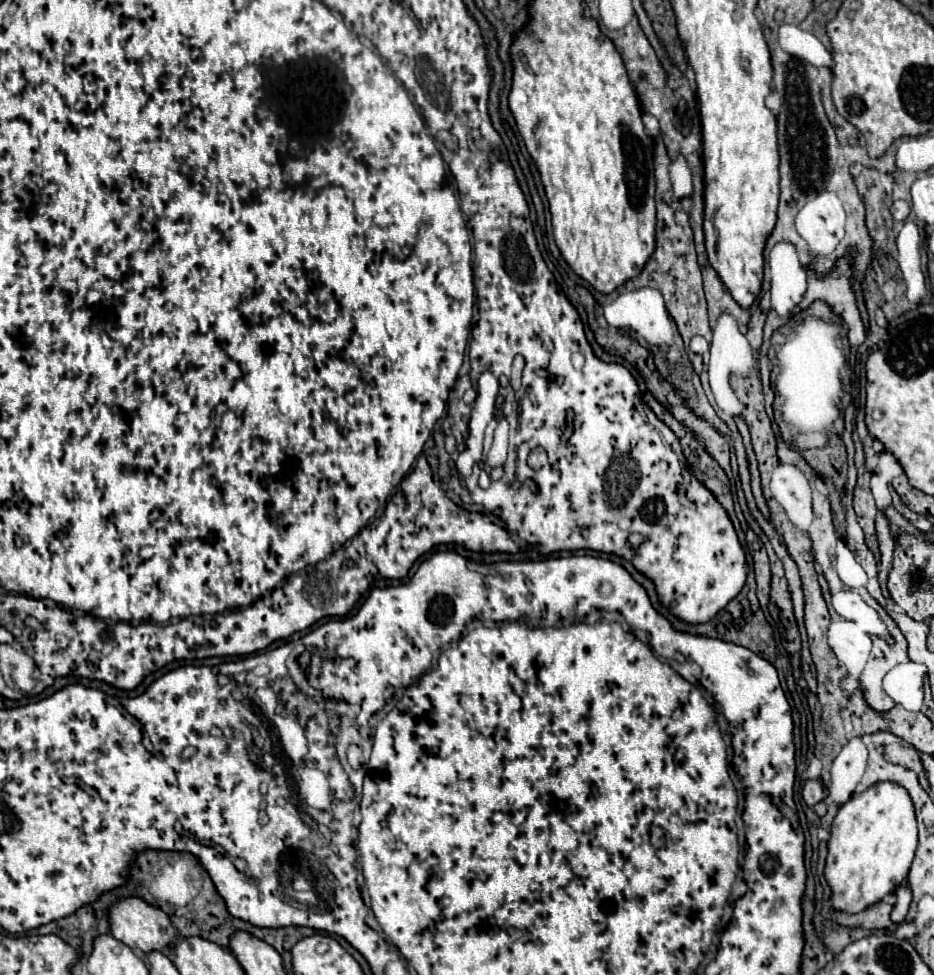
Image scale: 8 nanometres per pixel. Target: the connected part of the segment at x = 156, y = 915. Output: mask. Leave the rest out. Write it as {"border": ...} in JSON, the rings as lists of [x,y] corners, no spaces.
{"border":[[[125,897],[115,901],[109,907],[109,925],[111,925],[111,935],[131,949],[141,949],[143,953],[147,951],[167,951],[175,943],[175,929],[169,921],[169,917],[159,909],[153,907],[151,903],[145,903],[145,899],[137,897]]]}

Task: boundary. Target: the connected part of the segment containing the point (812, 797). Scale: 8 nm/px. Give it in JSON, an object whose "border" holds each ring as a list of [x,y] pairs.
{"border":[[[807,781],[803,785],[803,799],[809,807],[815,807],[819,801],[825,799],[825,791],[823,791],[823,785],[821,781]]]}

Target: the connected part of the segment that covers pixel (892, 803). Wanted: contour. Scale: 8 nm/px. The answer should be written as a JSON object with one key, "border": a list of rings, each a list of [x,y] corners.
{"border":[[[881,781],[871,785],[863,793],[853,795],[847,803],[841,805],[831,825],[825,877],[833,889],[835,909],[857,913],[863,911],[867,905],[881,901],[889,891],[893,891],[907,879],[911,861],[915,857],[915,849],[917,849],[917,817],[913,811],[913,799],[909,799],[909,791],[905,791],[905,787],[901,787],[899,783]]]}

